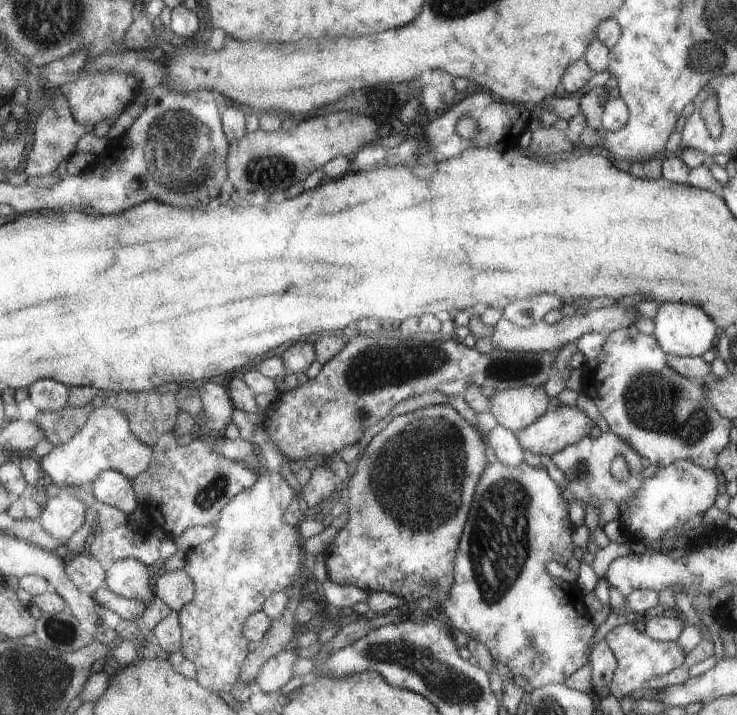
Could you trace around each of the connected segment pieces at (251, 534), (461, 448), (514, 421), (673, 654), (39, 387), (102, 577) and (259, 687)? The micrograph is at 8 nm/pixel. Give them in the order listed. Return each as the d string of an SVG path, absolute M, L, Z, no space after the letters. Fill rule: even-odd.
M235 374L227 383L234 406L239 411L255 414L257 416L256 427L253 432L253 443L259 447L261 452L260 481L247 492L241 492L233 498L220 515L220 519L213 525L217 528L217 535L208 542L197 546L187 552L184 570L196 585L197 595L192 602L183 606L178 613L182 629L182 654L196 668L195 679L204 688L213 693L230 694L240 684L244 663L248 660L249 640L244 634L244 623L250 615L262 611L265 600L269 599L277 590L286 590L291 586L299 574L301 574L301 540L297 534L297 526L285 524L283 514L289 508L291 500L298 496L289 482L285 482L285 476L281 474L281 468L289 458L275 441L271 439L267 429L267 410L261 410L257 406L257 396L253 390L241 379L241 375Z
M448 403L422 407L415 411L410 411L408 414L393 418L366 446L354 474L349 479L348 521L323 553L327 558L327 564L329 566L329 579L339 585L355 586L360 590L365 590L369 594L372 592L387 591L404 599L405 603L414 603L420 598L427 598L439 610L441 604L448 596L449 588L452 584L452 565L455 550L458 546L457 540L461 536L461 530L463 530L463 524L465 524L465 518L467 518L467 510L469 510L469 502L471 502L471 496L473 496L473 488L477 484L479 474L481 474L483 468L486 466L485 450L483 449L483 434L465 422ZM432 579L437 582L435 591L429 591L426 588L426 584Z
M523 386L515 389L502 389L493 391L487 396L487 413L495 418L496 424L517 434L529 424L537 421L551 406L548 397L541 387Z
M632 620L622 626L613 628L603 639L609 646L610 652L615 656L616 668L607 686L609 693L616 699L631 695L649 680L667 675L671 670L681 665L684 660L683 650L674 641L657 641L638 632Z
M42 379L29 388L31 403L41 412L56 412L68 405L71 387L61 382Z
M69 555L67 557L68 578L81 590L85 596L95 595L106 580L106 572L101 562L92 555Z
M292 645L269 658L255 678L255 690L269 694L278 693L280 688L283 688L292 679L293 664L296 661L297 666L298 660L296 653L297 646Z

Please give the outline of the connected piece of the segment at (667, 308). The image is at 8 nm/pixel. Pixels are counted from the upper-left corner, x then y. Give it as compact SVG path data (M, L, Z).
M663 302L659 310L653 316L654 328L652 336L664 354L679 357L701 357L708 349L713 349L715 339L713 320L707 317L701 308L691 304L675 304L675 302Z

